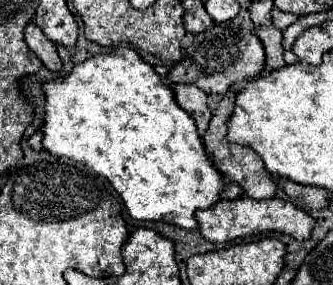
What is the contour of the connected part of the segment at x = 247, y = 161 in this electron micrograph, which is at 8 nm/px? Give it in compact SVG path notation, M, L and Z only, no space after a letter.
M230 90L218 104L216 108L212 110L212 120L208 124L208 130L204 134L204 146L206 150L210 152L210 158L214 162L214 166L226 176L230 178L232 182L240 184L244 194L250 196L250 198L274 198L276 194L276 180L274 176L266 170L266 166L262 164L262 158L252 152L252 148L246 148L246 146L240 146L240 144L234 144L234 142L228 142L226 134L228 134L228 118L232 116L232 110L234 110L234 100L236 100L236 92Z

